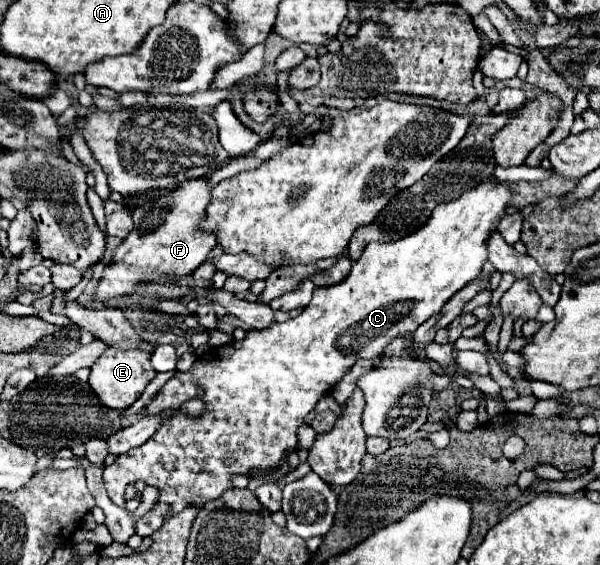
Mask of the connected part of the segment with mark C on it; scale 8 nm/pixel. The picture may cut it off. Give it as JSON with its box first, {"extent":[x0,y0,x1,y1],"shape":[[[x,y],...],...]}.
{"extent":[103,181,515,537],"shape":[[[497,181],[479,183],[475,189],[465,191],[459,199],[435,207],[431,219],[415,233],[395,243],[369,243],[341,283],[315,287],[311,303],[297,317],[287,319],[285,323],[271,323],[267,329],[249,329],[243,341],[211,347],[193,363],[187,373],[175,371],[175,375],[147,405],[147,413],[157,415],[159,411],[179,407],[179,403],[199,397],[197,387],[203,387],[205,395],[201,399],[207,403],[203,417],[185,419],[185,415],[175,415],[175,419],[163,423],[163,427],[147,443],[127,451],[125,457],[119,457],[113,465],[103,469],[107,495],[119,507],[125,505],[123,493],[127,483],[145,481],[147,485],[161,489],[159,503],[135,525],[137,535],[149,537],[155,533],[161,527],[167,507],[171,507],[175,513],[187,505],[203,507],[207,501],[221,497],[221,493],[231,487],[231,475],[243,473],[253,477],[269,467],[277,467],[287,451],[297,449],[297,427],[303,425],[307,413],[315,409],[321,395],[331,391],[331,387],[341,381],[357,357],[381,357],[381,351],[391,339],[415,331],[423,321],[439,313],[459,289],[481,273],[483,263],[487,261],[489,237],[493,231],[497,231],[497,225],[507,215],[513,195],[515,191],[511,187],[505,187]]]}

